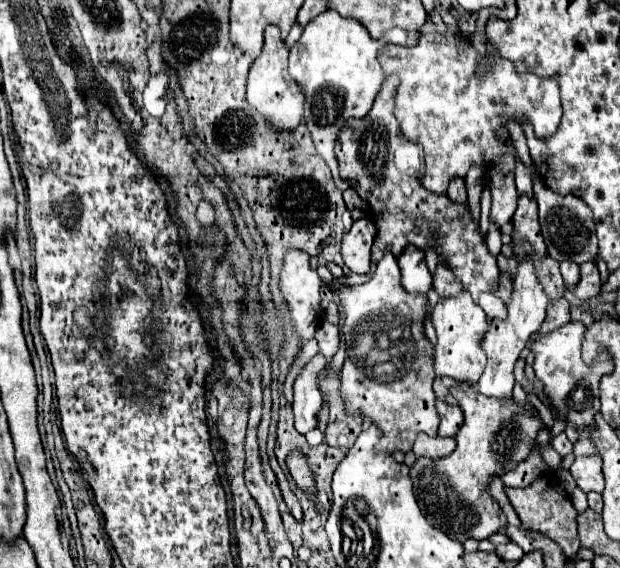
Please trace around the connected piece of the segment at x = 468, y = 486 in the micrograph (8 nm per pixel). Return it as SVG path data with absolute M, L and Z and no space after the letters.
M454 384L452 394L460 400L460 408L464 410L464 424L456 434L456 450L440 460L418 458L418 462L410 468L410 476L418 504L432 526L442 526L434 516L432 506L464 506L464 510L450 510L444 516L448 520L448 526L444 526L446 534L458 542L466 542L468 538L484 540L506 526L500 506L488 494L488 486L494 478L514 470L528 458L534 448L534 440L542 430L542 420L534 408L528 410L514 398L494 400L468 384Z

